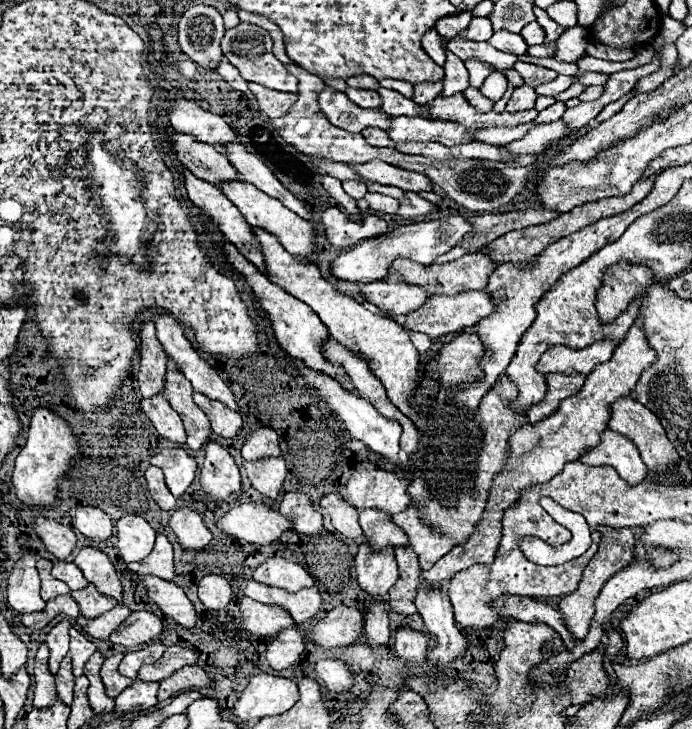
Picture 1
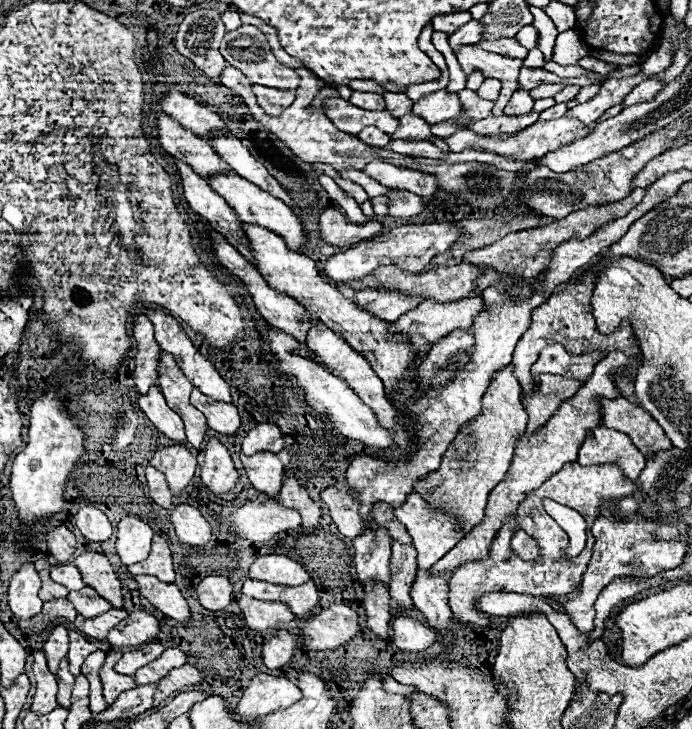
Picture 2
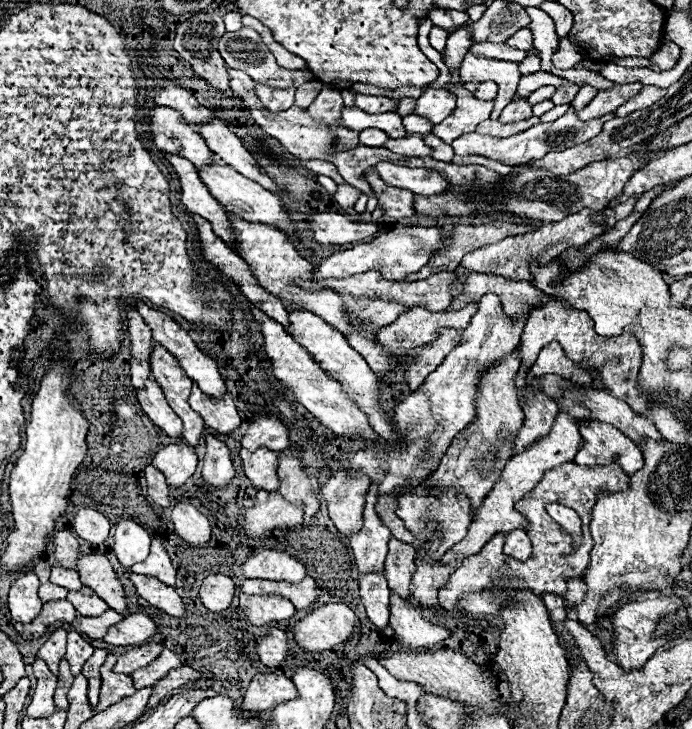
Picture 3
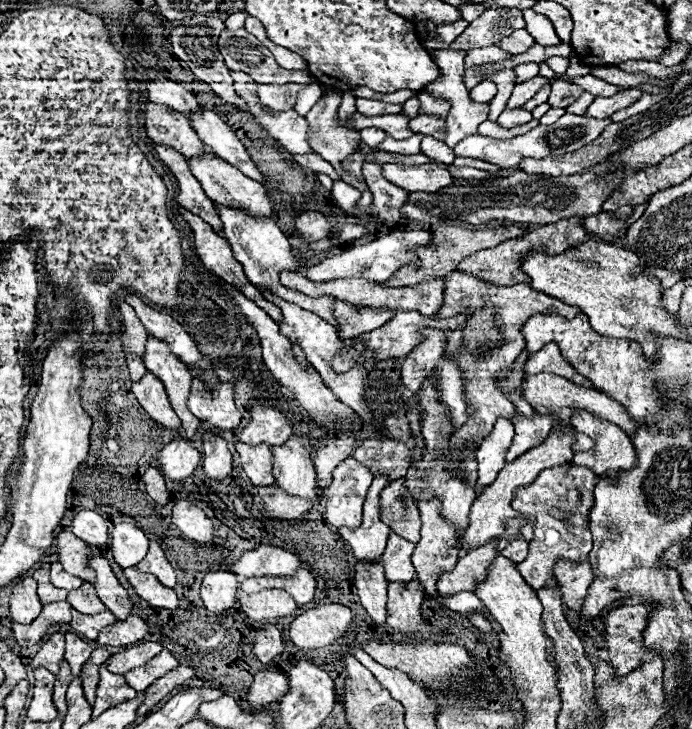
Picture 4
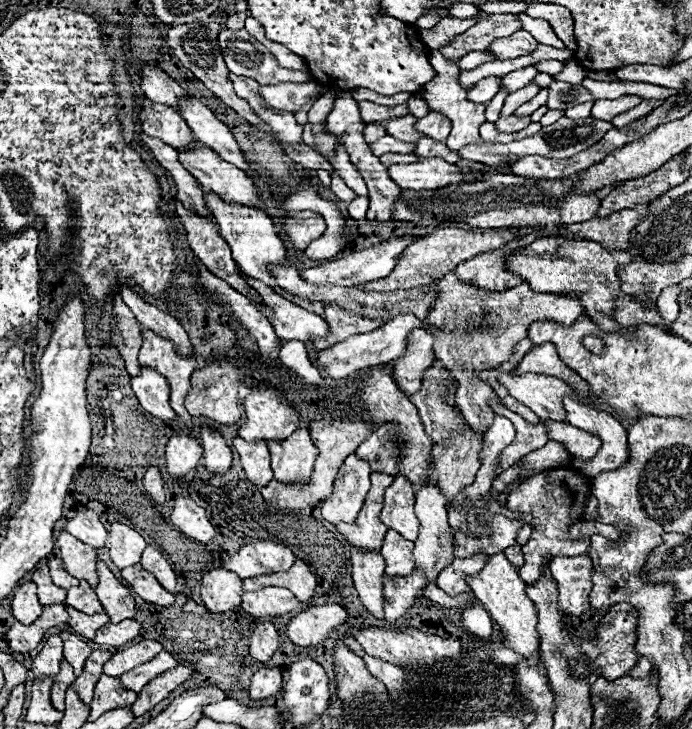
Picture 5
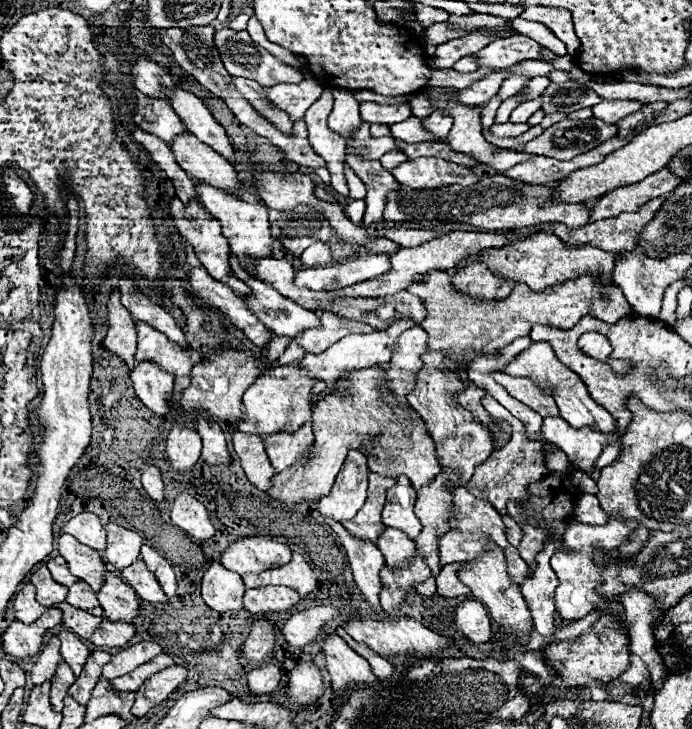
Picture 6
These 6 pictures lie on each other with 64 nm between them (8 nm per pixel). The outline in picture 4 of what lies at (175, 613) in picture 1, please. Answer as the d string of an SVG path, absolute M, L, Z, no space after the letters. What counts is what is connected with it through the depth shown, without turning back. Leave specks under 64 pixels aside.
M136 568L124 570L124 576L134 586L136 594L150 602L154 608L166 608L166 610L178 610L178 596L172 588L164 588L154 576L142 574Z

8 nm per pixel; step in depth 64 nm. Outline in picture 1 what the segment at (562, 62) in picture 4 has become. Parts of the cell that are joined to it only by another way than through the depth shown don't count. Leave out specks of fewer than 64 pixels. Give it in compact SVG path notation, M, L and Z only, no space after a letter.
M574 26L568 28L560 38L558 38L558 60L578 60L586 54L586 44L588 44L588 30L584 26Z

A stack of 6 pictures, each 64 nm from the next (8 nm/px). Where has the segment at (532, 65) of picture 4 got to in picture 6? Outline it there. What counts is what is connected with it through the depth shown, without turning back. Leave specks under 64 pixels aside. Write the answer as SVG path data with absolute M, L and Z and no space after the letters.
M508 76L506 80L504 80L504 84L502 84L502 88L500 88L500 92L498 92L498 96L502 98L502 100L506 100L506 98L510 98L510 96L514 96L516 92L520 92L526 84L528 84L528 76Z

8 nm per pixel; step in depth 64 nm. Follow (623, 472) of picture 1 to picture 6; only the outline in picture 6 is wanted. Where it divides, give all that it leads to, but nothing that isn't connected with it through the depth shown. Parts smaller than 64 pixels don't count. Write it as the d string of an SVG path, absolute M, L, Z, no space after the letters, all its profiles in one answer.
M534 342L530 348L526 348L522 354L518 354L506 368L504 368L506 374L510 376L526 376L526 378L532 378L534 382L538 382L542 388L552 388L556 390L554 392L554 400L556 404L560 406L560 416L574 428L596 428L598 432L602 434L608 434L608 436L616 436L612 444L604 446L602 454L598 456L596 460L596 470L602 470L610 464L614 464L618 458L620 458L620 444L622 444L622 436L616 434L616 420L604 410L600 408L588 394L586 390L586 384L580 380L580 376L576 372L572 372L568 366L560 364L560 360L556 358L552 346L548 342Z

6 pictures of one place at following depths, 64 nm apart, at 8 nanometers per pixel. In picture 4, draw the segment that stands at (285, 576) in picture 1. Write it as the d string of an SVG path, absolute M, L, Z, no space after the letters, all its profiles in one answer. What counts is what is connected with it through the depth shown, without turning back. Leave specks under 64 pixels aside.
M260 544L254 550L248 550L240 556L240 560L232 566L242 578L258 578L258 576L296 576L300 568L300 560L278 546Z

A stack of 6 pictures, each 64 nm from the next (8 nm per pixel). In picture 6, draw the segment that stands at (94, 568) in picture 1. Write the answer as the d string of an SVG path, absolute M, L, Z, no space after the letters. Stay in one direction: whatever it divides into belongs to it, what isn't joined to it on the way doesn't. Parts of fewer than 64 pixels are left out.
M106 572L106 580L102 588L96 592L100 606L104 608L104 616L112 622L132 622L138 614L138 600L134 588L130 588L122 578Z

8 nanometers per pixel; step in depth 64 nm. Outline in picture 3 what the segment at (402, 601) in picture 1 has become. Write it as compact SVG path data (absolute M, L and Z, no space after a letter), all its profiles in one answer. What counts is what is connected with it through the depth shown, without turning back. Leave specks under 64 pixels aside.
M396 538L390 540L388 544L388 558L386 558L386 578L390 584L390 590L398 594L400 598L408 600L410 598L410 580L412 574L416 572L416 550L412 544L404 544Z

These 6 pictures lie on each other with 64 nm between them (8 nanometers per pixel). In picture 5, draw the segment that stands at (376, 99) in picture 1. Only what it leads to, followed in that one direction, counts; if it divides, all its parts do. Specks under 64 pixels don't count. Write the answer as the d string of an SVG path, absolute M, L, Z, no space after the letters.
M362 100L362 102L358 102L358 108L360 108L360 116L362 116L364 122L376 122L376 120L398 118L398 116L406 116L408 114L406 104L400 104L400 106L380 106L380 104Z

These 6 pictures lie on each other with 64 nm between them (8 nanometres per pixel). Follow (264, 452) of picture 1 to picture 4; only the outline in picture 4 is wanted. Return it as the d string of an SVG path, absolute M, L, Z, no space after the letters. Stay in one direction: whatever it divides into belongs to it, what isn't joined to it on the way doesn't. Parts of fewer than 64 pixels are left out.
M256 404L250 410L252 418L248 426L240 434L240 442L248 446L256 444L268 444L268 446L282 446L288 442L292 434L292 426L286 420L286 416L280 410L274 410L272 406Z

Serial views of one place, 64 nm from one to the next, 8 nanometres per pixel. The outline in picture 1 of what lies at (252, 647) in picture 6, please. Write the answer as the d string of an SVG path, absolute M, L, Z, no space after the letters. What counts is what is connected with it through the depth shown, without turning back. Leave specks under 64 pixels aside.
M298 626L288 628L276 636L266 650L266 658L274 670L290 668L306 650L306 632Z

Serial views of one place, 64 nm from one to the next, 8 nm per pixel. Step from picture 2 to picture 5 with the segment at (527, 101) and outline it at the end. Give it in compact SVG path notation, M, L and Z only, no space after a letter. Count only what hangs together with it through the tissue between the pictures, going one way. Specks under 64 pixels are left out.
M512 114L512 116L504 116L504 118L498 118L496 120L496 128L500 132L518 132L518 130L522 130L528 124L530 124L530 116L518 118L518 116Z

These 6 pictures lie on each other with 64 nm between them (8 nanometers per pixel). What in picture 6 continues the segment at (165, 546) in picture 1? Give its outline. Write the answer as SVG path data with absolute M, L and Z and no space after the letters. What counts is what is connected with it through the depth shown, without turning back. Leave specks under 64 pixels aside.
M142 546L142 560L146 564L146 568L156 576L156 580L160 582L162 590L168 594L168 596L174 596L176 594L176 576L174 576L174 568L172 564L162 558L154 548L150 546Z

